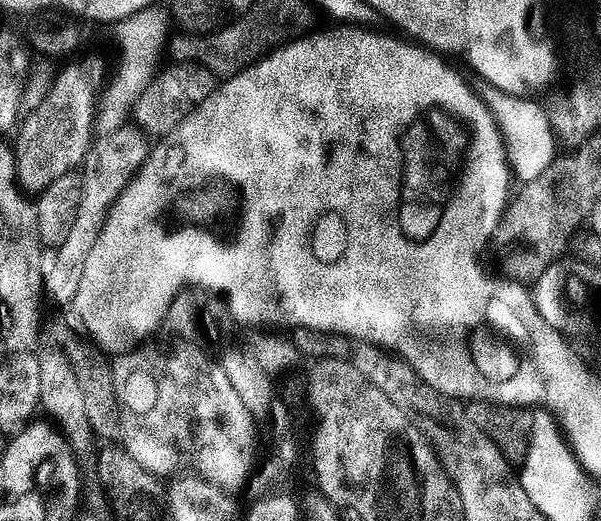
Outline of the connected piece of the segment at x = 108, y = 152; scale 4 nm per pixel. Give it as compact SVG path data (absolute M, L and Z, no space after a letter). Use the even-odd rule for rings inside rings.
M125 125L101 134L88 148L88 155L82 164L82 201L78 205L78 217L74 217L74 226L66 241L55 248L56 255L47 264L44 272L44 290L47 298L56 303L68 304L75 300L78 283L82 281L82 271L86 265L86 257L90 257L90 249L94 249L94 241L104 224L112 203L122 193L122 189L136 175L136 170L146 161L150 150L150 139L143 127Z

